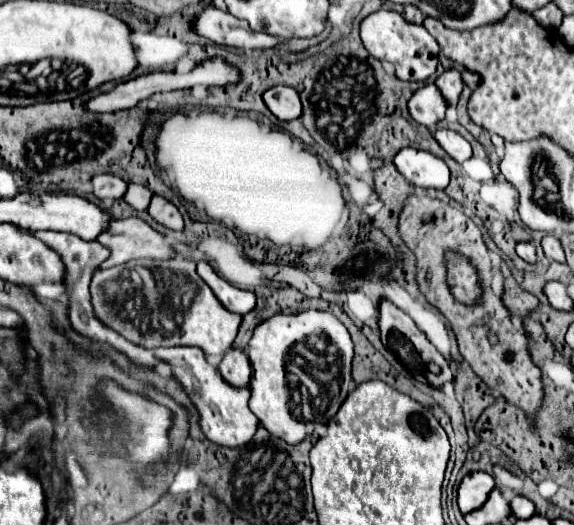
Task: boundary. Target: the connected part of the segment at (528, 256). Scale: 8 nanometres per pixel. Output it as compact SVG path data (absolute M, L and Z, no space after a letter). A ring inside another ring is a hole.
M518 242L516 244L516 252L522 260L526 262L536 262L536 248L532 242Z

